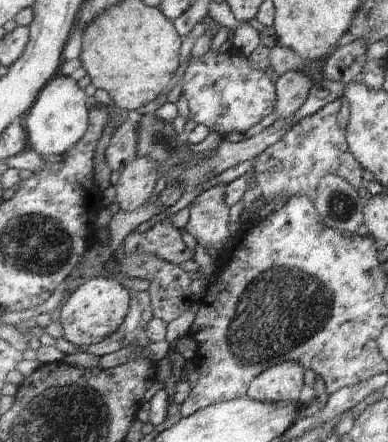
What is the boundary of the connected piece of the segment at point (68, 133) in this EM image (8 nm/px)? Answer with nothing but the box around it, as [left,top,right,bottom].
[21,75,90,156]

